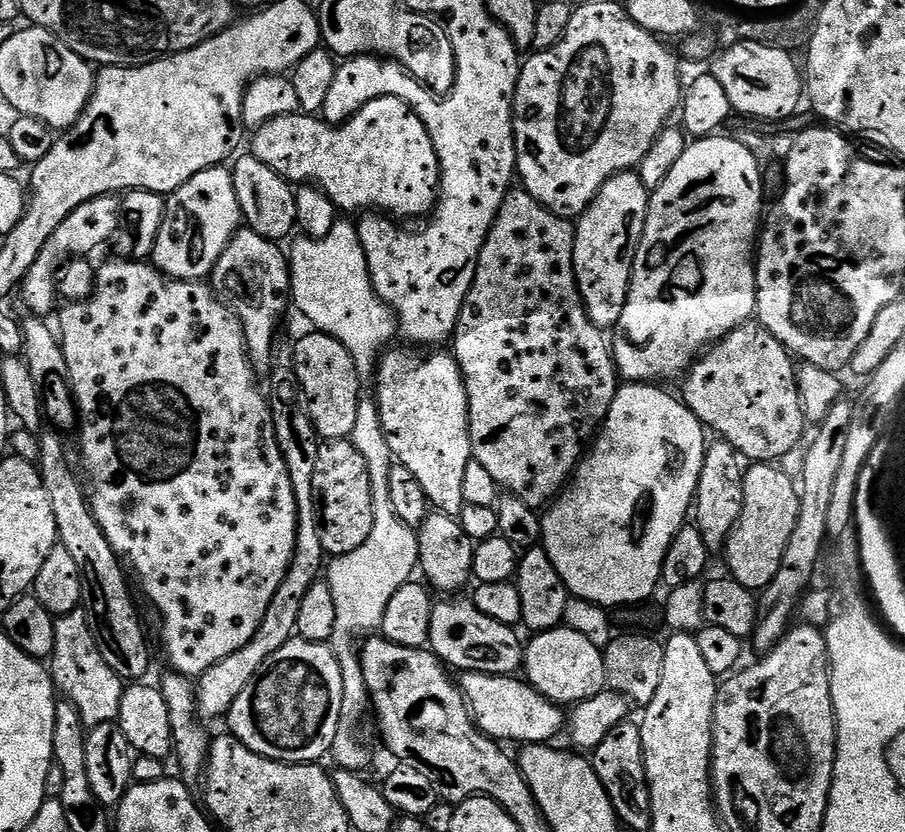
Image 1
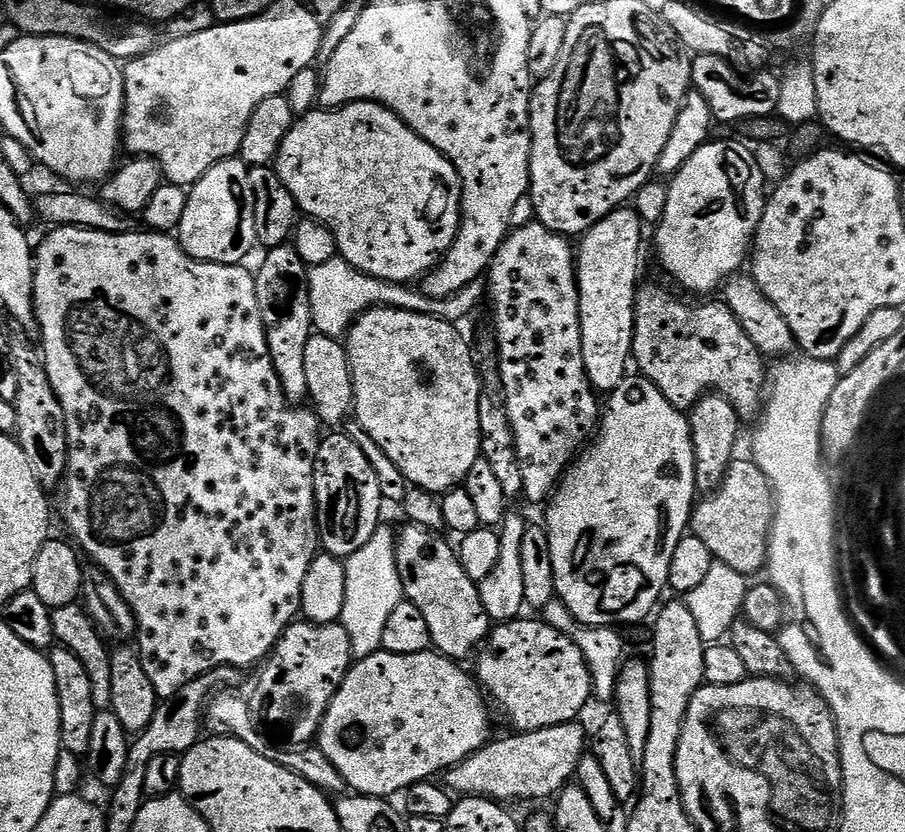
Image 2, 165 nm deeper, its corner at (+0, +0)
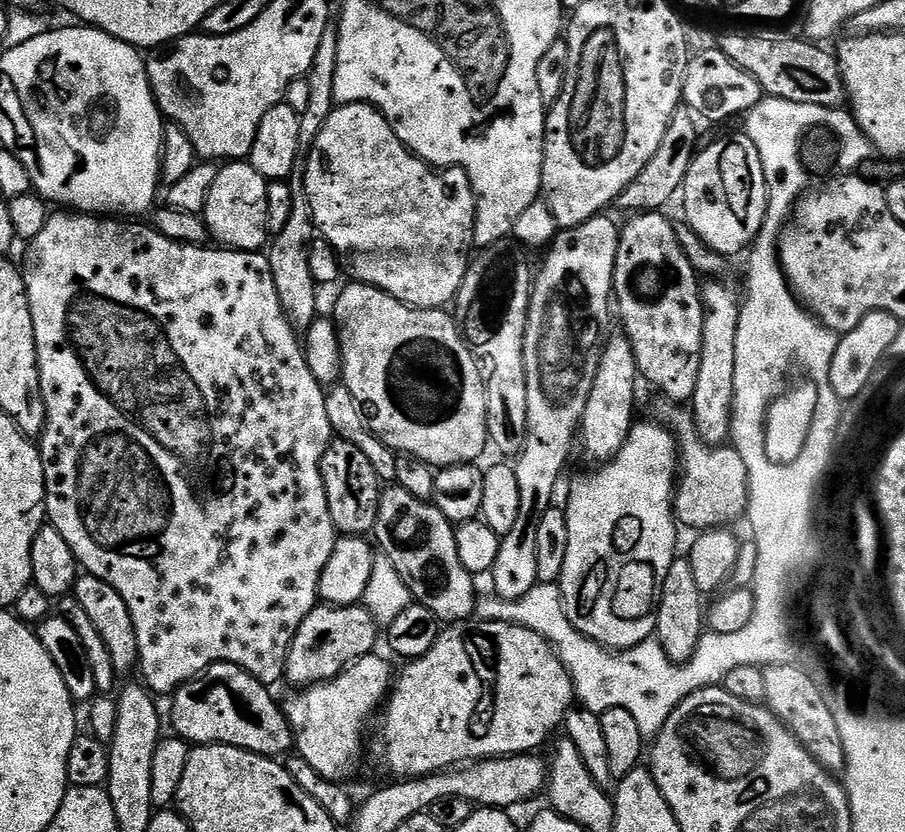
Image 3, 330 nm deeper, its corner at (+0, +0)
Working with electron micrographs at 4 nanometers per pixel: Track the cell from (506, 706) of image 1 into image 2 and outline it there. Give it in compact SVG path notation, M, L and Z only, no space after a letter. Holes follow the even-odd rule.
M383 650L359 657L349 667L348 673L344 675L344 680L340 683L340 689L334 694L330 706L324 715L324 721L320 724L320 735L318 737L318 747L324 751L326 758L338 766L338 774L343 778L345 785L353 793L361 796L378 796L381 798L392 798L395 792L403 793L405 790L420 784L424 780L432 780L436 775L444 774L456 765L460 764L468 756L473 756L480 749L485 748L493 739L492 716L488 713L489 701L486 693L480 687L479 680L471 671L464 669L463 663L457 662L451 656L444 656L441 652L429 650L418 654L390 654Z

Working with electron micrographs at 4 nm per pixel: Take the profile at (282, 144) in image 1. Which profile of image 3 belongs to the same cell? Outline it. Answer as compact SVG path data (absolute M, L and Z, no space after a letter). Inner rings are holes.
M369 104L333 107L326 126L307 149L303 165L315 231L342 258L343 267L347 271L349 268L359 283L381 288L411 308L443 309L455 301L462 278L466 278L476 231L476 199L470 178L462 169L439 172L419 160L390 130L384 115Z

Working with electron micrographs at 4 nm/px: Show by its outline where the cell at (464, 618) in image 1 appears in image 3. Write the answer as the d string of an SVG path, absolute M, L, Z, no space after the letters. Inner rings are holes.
M388 486L381 491L378 502L378 518L374 529L375 543L380 543L379 551L390 558L390 566L398 570L398 578L412 592L413 601L426 610L430 610L441 622L463 622L473 615L474 601L477 599L477 581L471 572L462 566L462 558L458 558L456 549L456 528L451 520L445 518L442 510L438 510L435 504L414 498L406 494L406 490L395 486Z

